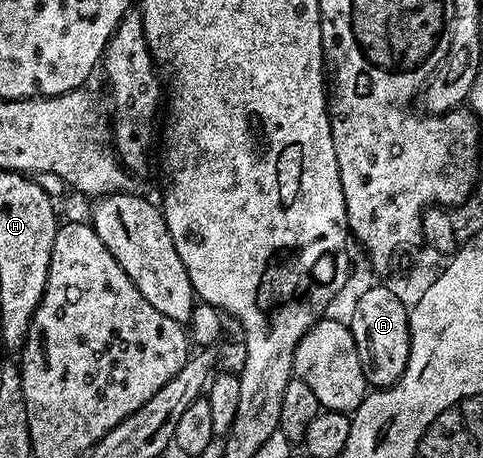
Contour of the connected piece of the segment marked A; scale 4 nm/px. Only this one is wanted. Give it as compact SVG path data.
M386 284L366 289L354 304L348 317L350 333L356 342L367 385L388 388L403 376L410 357L409 309L397 298Z

